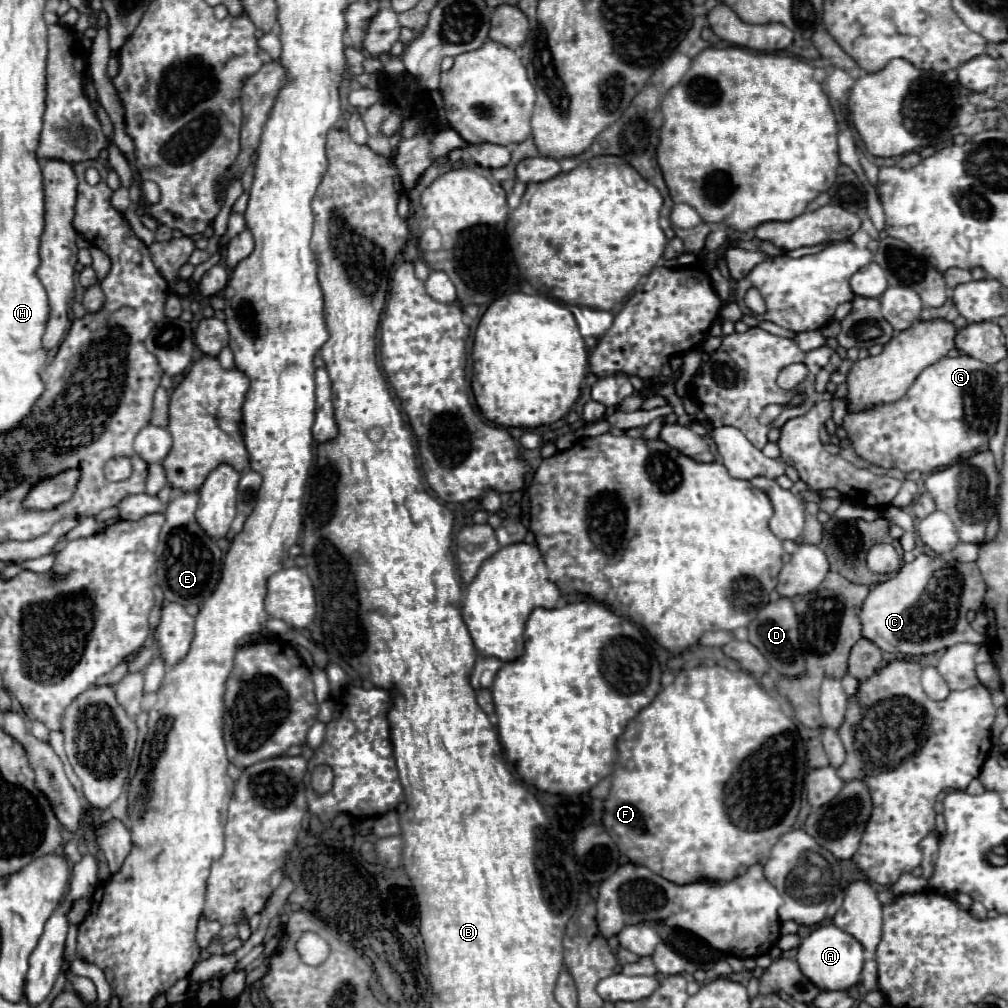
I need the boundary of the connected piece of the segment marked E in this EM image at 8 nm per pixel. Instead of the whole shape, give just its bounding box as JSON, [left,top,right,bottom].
[157,493,221,605]

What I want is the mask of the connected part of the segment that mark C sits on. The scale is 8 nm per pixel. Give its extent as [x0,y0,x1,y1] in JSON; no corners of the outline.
[859,553,985,655]

